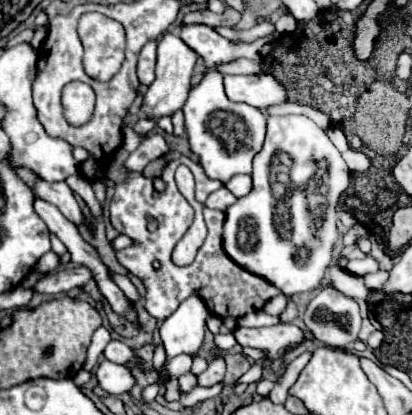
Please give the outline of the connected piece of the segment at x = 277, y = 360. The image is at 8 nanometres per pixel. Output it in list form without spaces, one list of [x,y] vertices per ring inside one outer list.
[[[278,323],[272,327],[258,327],[258,329],[234,329],[236,341],[244,347],[254,347],[264,351],[264,359],[270,361],[270,369],[274,375],[282,377],[286,373],[286,353],[290,345],[302,343],[305,340],[300,327],[292,323]]]

